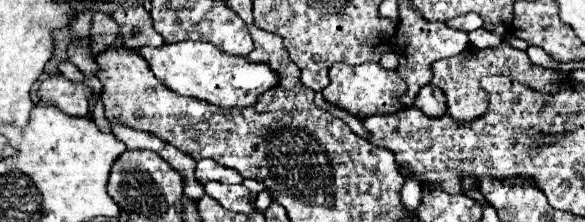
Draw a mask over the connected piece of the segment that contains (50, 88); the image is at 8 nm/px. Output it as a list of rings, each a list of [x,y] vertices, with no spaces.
[[[51,76],[41,82],[37,96],[43,102],[55,104],[61,112],[69,116],[87,116],[87,98],[91,88],[85,84],[73,84],[65,76]]]

